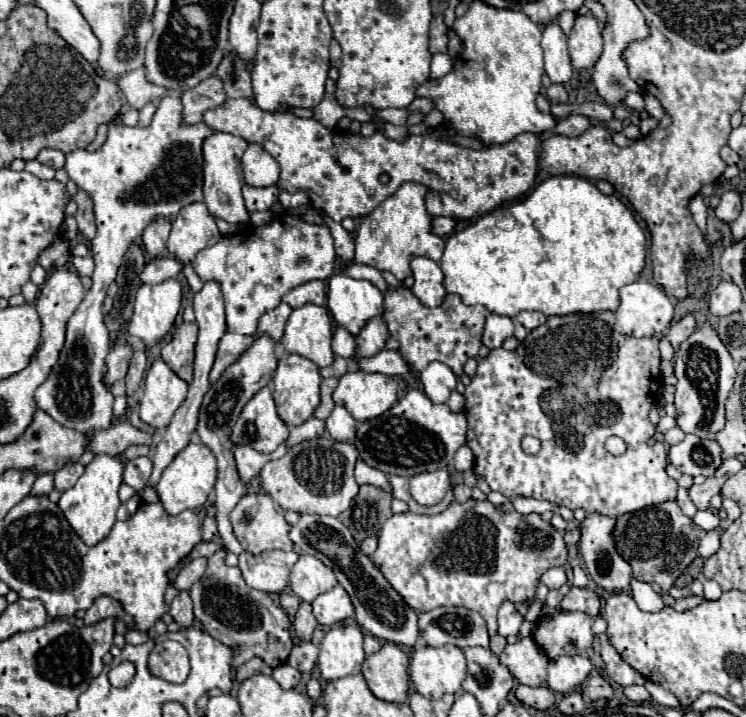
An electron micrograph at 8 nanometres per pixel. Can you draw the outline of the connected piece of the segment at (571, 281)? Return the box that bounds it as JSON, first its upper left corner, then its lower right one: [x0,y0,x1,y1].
[441,176,645,318]

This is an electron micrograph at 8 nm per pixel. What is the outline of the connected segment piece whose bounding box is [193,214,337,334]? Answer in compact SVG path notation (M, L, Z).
M281 214L279 220L274 220L269 226L253 228L249 234L223 236L217 244L197 254L193 268L203 282L215 280L221 286L225 298L225 312L227 312L227 330L239 334L255 334L259 316L267 310L273 310L281 302L283 294L287 294L299 284L331 278L331 274L335 272L335 262L337 262L337 254L333 248L333 238L325 224L309 224L303 218Z

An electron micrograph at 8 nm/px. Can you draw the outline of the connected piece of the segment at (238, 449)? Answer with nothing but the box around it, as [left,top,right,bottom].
[235,442,291,482]

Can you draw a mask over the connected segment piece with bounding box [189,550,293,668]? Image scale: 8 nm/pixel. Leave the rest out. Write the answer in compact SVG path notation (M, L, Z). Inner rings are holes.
M217 550L209 562L205 576L193 584L189 590L193 606L195 606L195 618L203 624L203 630L209 632L213 638L221 640L227 646L237 648L237 658L233 658L233 668L241 666L243 662L251 660L253 656L259 656L269 666L283 664L291 652L293 640L289 634L289 616L283 608L279 608L269 594L249 588L243 578L239 576L239 570L233 570L233 582L223 580L219 570L225 566L225 550ZM217 570L217 572L211 572Z

